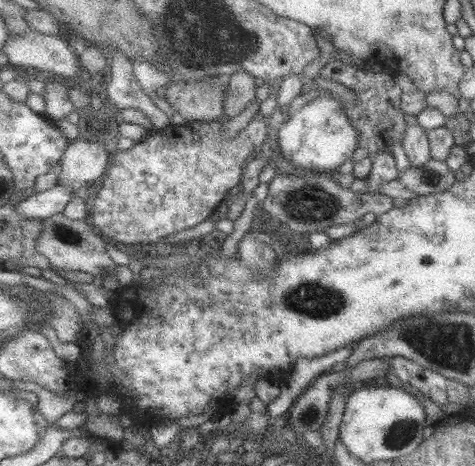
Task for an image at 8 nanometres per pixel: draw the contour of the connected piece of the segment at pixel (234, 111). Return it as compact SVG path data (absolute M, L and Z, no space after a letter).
M238 71L232 74L228 82L230 88L226 95L224 103L225 118L226 120L236 119L240 116L252 103L257 102L256 78L246 71Z

